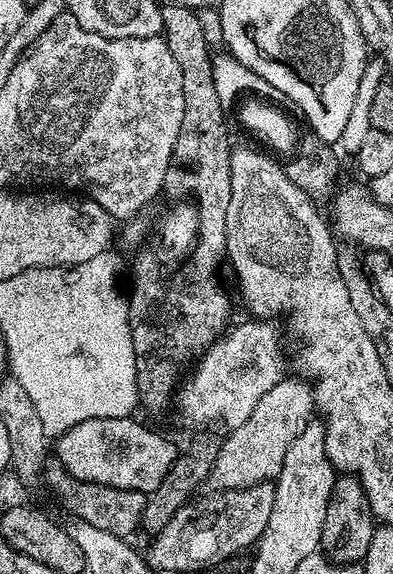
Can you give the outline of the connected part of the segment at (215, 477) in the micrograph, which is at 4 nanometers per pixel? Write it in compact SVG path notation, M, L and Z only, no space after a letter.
M282 378L275 386L271 386L271 390L267 390L267 394L263 394L263 398L259 398L259 406L255 406L255 410L251 410L251 418L247 418L247 422L243 422L243 426L232 429L226 435L229 437L221 440L221 452L217 456L215 466L207 481L210 489L246 488L276 481L279 470L283 470L283 457L287 455L291 442L295 442L295 438L299 438L299 434L303 434L303 430L315 416L312 387L304 379L289 379Z

